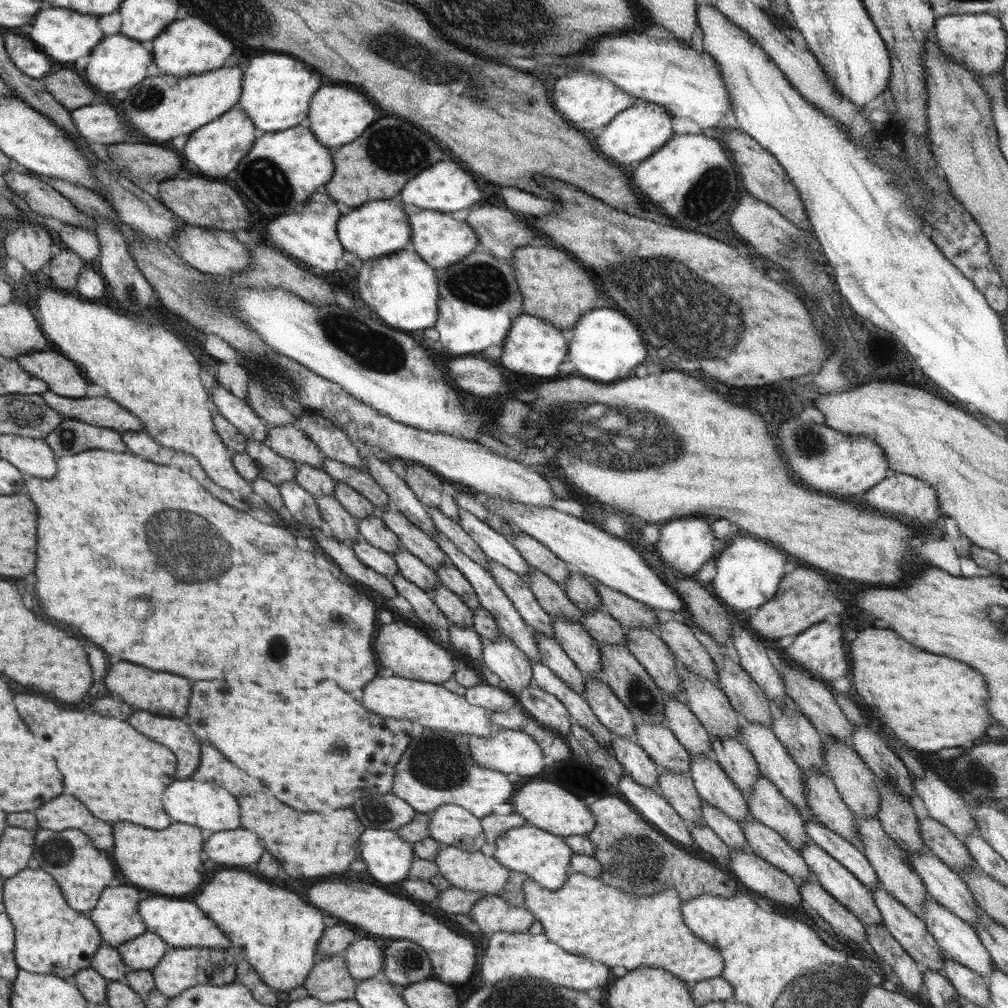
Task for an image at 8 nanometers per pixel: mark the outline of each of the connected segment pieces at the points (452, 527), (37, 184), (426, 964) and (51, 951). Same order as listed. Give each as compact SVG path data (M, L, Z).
M426 506L426 512L433 518L436 528L442 534L445 534L451 541L452 544L458 546L462 552L466 553L471 557L472 560L477 561L484 568L491 572L487 562L487 556L484 551L474 542L474 539L457 523L457 521L450 520L440 513L440 510L433 506Z
M12 164L2 177L18 196L24 199L28 206L40 216L56 218L63 224L80 226L92 233L96 232L97 222L72 204L68 197L52 188L46 180L40 180L29 172L20 172L19 166Z
M389 940L383 950L386 978L396 988L403 988L432 976L432 965L426 951L410 940Z
M33 864L20 871L18 875L5 879L4 900L5 913L15 925L15 963L19 968L36 974L48 974L71 980L78 971L88 968L99 948L103 946L102 933L95 921L82 917L66 901L62 888L51 873L38 869Z

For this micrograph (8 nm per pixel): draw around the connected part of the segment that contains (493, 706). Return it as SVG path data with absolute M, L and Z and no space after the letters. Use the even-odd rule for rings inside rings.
M487 682L466 689L465 693L468 704L480 706L492 713L506 713L515 704L517 697L502 690L500 687L488 685Z

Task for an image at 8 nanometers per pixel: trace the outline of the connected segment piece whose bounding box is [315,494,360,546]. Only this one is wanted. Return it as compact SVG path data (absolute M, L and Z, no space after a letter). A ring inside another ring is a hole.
M334 494L326 496L316 496L319 512L331 528L331 534L338 542L346 546L352 546L355 540L360 536L358 530L358 521L356 517L352 517L336 500Z

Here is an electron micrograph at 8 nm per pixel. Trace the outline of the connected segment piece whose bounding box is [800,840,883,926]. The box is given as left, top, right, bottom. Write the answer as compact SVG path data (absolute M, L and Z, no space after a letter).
M811 840L802 849L800 854L809 866L813 877L827 890L840 904L843 904L852 914L858 917L862 924L883 924L882 915L874 902L873 894L849 870L834 860Z

